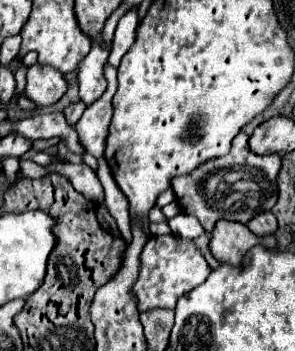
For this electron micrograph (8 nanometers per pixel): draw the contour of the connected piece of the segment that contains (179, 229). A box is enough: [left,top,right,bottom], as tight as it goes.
[168,213,204,239]

